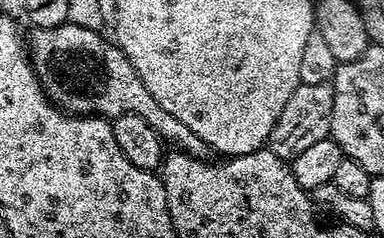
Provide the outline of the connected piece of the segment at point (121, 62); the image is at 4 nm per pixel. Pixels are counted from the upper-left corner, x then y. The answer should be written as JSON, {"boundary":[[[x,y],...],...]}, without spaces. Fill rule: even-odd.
{"boundary":[[[69,23],[57,29],[32,29],[30,35],[32,38],[29,36],[26,41],[28,60],[42,91],[57,109],[77,117],[115,119],[125,115],[138,116],[154,129],[165,146],[187,157],[195,157],[197,161],[209,160],[208,145],[202,143],[186,123],[158,107],[154,95],[146,91],[146,83],[142,83],[119,45],[111,40],[103,41],[99,32]]]}

